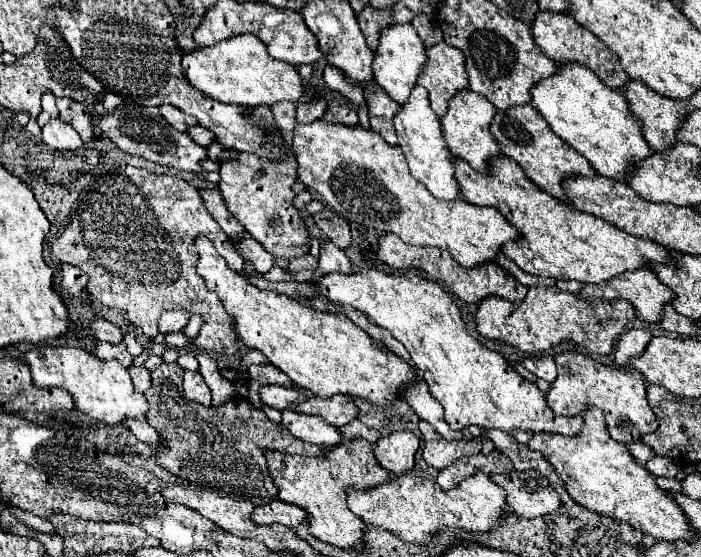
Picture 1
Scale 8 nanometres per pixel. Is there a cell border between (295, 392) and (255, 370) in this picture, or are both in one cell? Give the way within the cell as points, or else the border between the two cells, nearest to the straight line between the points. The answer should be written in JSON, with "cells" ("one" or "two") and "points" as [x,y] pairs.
{"cells":"two","points":[[262,405],[259,394],[261,388],[267,387],[268,385],[281,385],[282,387],[294,386]]}

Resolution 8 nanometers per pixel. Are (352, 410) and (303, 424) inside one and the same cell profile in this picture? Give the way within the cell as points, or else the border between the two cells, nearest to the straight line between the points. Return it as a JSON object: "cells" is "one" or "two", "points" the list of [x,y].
{"cells":"two","points":[[295,409],[301,414],[321,417],[332,427],[337,427],[341,430]]}

